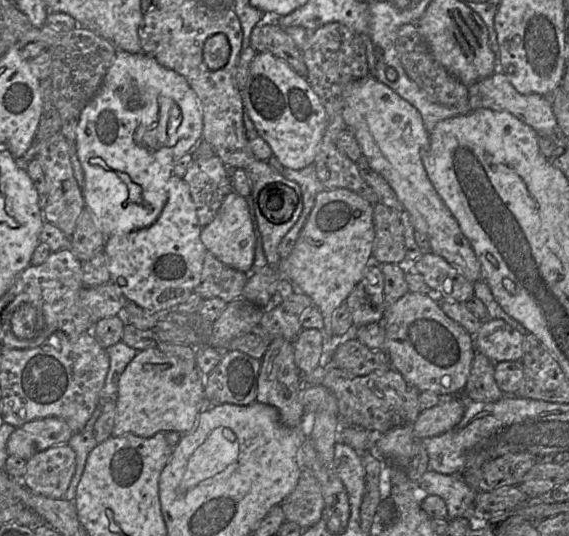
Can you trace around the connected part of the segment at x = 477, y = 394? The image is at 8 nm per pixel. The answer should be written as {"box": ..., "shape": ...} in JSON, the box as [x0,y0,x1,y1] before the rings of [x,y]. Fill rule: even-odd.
{"box":[462,350,505,402],"shape":[[[475,350],[471,372],[462,393],[468,401],[496,402],[505,394],[495,380],[495,363]]]}

